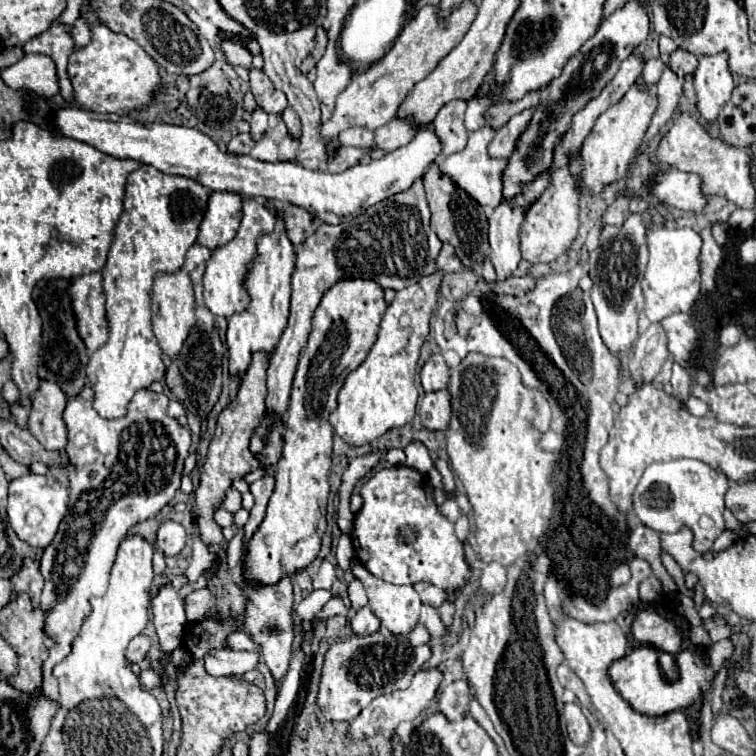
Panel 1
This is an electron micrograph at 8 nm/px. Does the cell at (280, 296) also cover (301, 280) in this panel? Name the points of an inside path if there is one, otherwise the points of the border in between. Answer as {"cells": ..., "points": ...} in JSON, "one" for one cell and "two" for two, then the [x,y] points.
{"cells":"two","points":[[269,355],[274,353],[281,335],[288,325],[291,306],[291,277],[296,263],[295,247]]}

